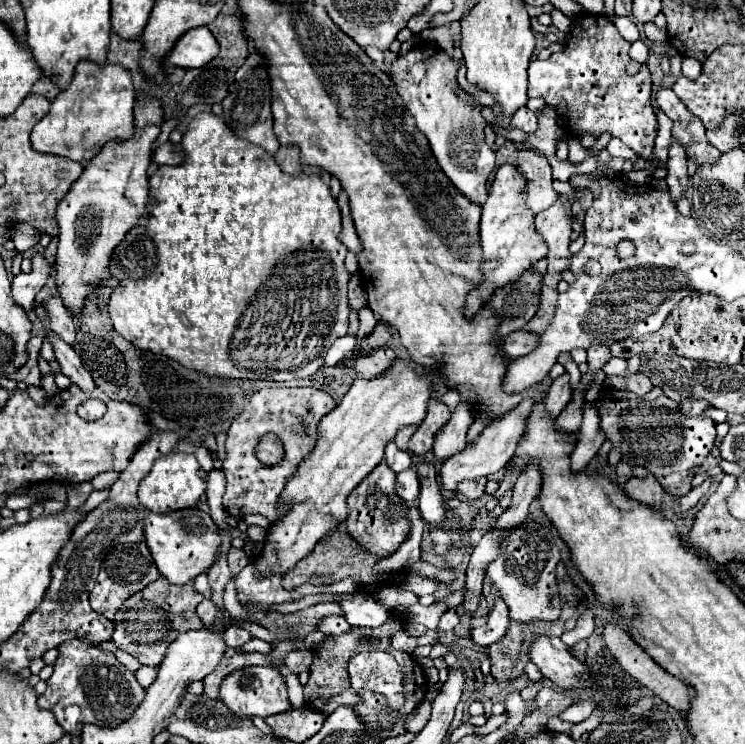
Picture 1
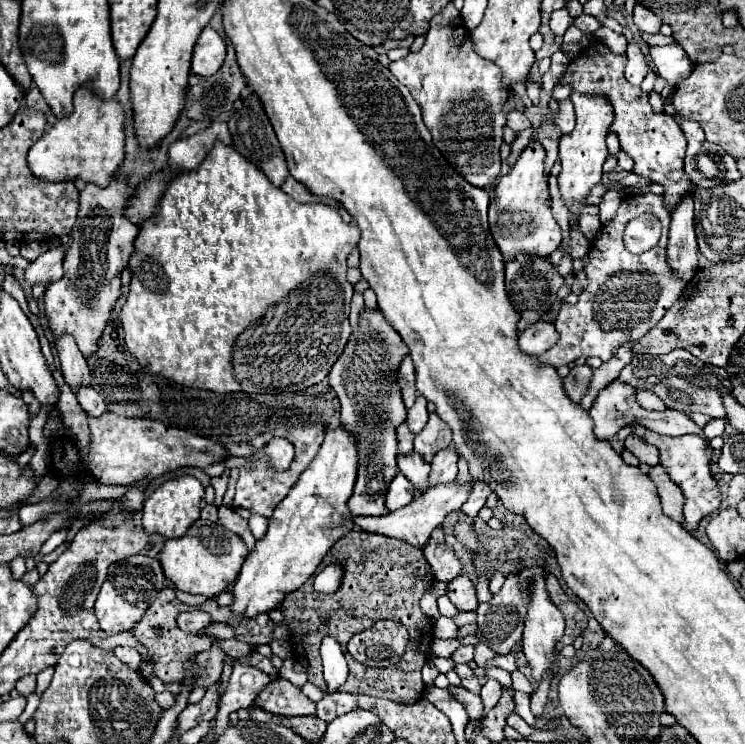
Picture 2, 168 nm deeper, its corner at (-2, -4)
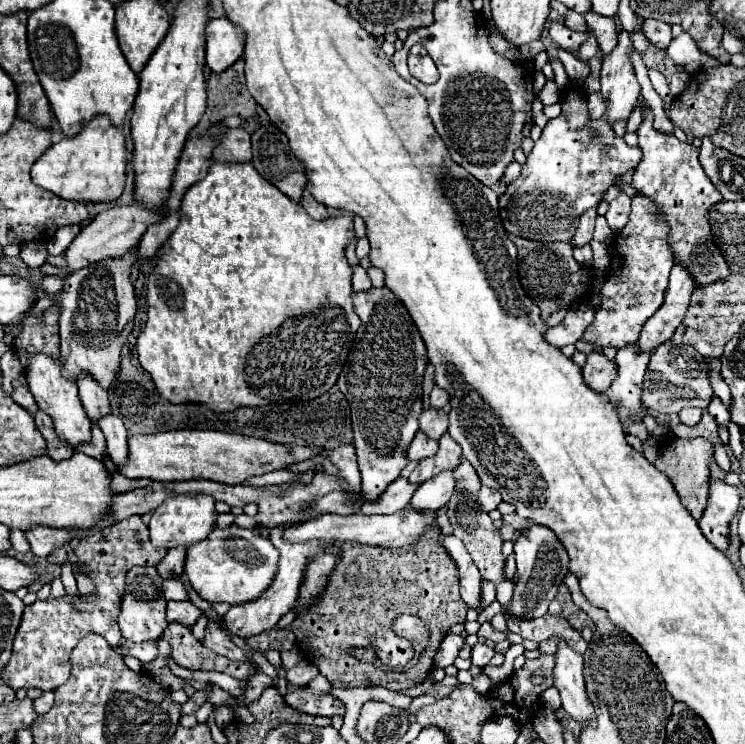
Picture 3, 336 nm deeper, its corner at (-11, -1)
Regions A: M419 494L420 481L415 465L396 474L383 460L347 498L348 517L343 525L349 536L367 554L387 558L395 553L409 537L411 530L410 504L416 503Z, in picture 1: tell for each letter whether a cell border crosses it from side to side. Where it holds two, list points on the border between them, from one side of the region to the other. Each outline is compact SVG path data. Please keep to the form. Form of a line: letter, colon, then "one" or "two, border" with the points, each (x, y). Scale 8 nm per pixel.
A: two, border (396, 474), (396, 492), (409, 504)

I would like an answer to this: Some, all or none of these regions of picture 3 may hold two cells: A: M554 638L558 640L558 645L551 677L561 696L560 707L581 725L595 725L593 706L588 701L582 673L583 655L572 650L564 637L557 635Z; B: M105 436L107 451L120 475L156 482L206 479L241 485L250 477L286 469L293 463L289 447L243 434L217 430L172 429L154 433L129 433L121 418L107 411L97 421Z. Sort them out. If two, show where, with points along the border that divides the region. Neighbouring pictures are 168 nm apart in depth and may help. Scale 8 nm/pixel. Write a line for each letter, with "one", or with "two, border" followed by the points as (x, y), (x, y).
A: one
B: two, border (129, 433), (126, 439), (126, 459), (123, 464), (117, 465)

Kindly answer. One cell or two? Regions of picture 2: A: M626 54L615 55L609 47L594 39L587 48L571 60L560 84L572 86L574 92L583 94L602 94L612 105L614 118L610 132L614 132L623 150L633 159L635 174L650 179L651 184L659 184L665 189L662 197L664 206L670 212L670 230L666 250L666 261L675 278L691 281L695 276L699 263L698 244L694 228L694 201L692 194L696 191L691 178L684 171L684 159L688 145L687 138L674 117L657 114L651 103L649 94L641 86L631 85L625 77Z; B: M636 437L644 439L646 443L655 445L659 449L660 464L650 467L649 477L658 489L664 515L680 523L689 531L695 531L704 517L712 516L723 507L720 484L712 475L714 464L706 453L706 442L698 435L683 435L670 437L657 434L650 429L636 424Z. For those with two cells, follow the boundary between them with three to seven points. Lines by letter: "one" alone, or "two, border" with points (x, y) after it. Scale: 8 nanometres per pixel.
A: two, border (691, 195), (686, 193), (675, 204), (673, 209), (669, 211)
B: two, border (660, 463), (668, 476), (683, 493), (682, 524)

